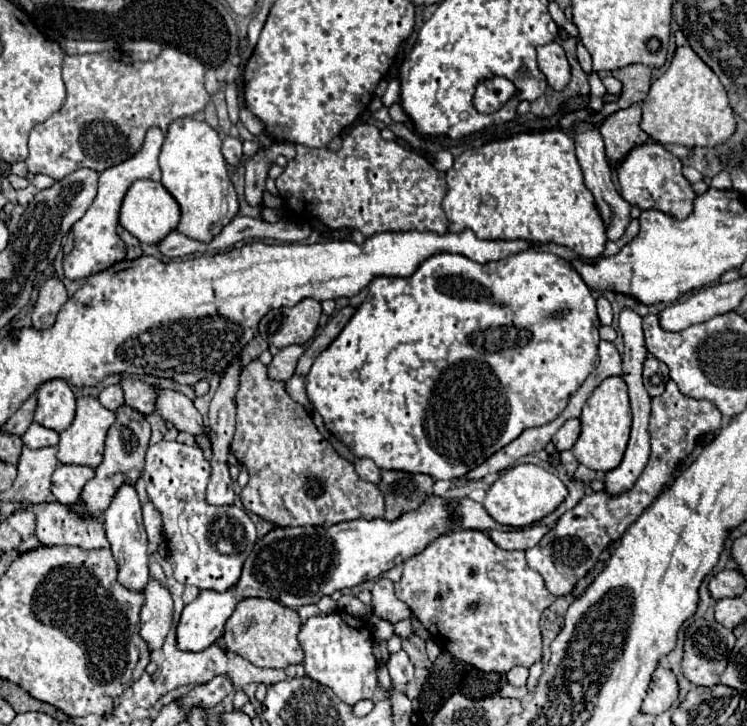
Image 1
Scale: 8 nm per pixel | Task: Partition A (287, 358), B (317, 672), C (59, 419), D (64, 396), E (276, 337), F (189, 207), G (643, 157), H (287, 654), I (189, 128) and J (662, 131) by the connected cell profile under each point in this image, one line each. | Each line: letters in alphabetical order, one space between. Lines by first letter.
A
B
C D
E
F I
G
H
J

